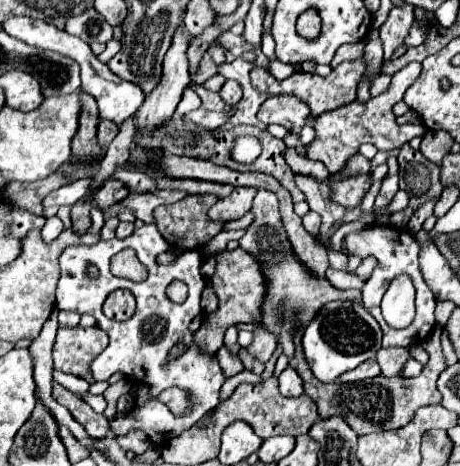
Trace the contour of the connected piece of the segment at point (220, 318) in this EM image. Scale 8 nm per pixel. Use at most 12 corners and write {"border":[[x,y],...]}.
{"border":[[241,247],[217,253],[219,311],[193,335],[219,351],[229,325],[261,321],[265,279]]}

